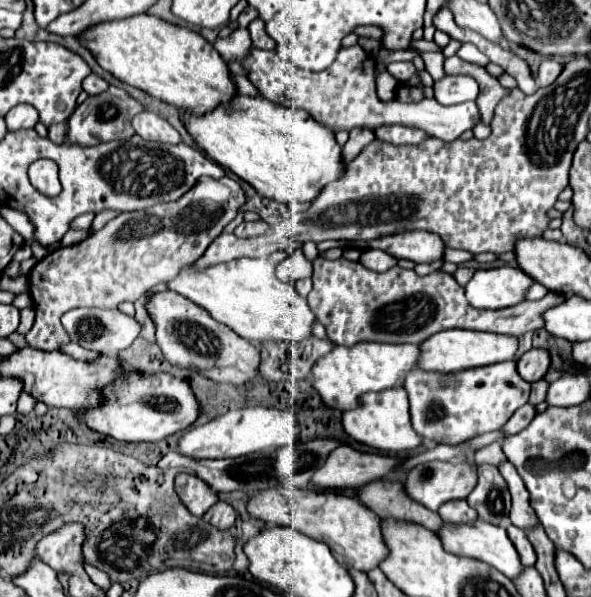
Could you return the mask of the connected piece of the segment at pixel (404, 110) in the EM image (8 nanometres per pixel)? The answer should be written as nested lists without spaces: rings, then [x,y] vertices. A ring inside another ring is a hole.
[[[359,44],[341,48],[335,62],[321,72],[297,68],[291,62],[283,62],[275,50],[261,50],[255,46],[251,46],[249,54],[241,60],[241,66],[247,72],[249,82],[263,98],[289,108],[301,108],[333,132],[353,128],[375,130],[377,126],[401,124],[425,130],[439,140],[451,142],[457,140],[465,130],[471,130],[479,120],[475,102],[463,102],[455,106],[443,106],[435,98],[423,98],[419,102],[381,102],[375,92],[375,58],[369,56]]]

